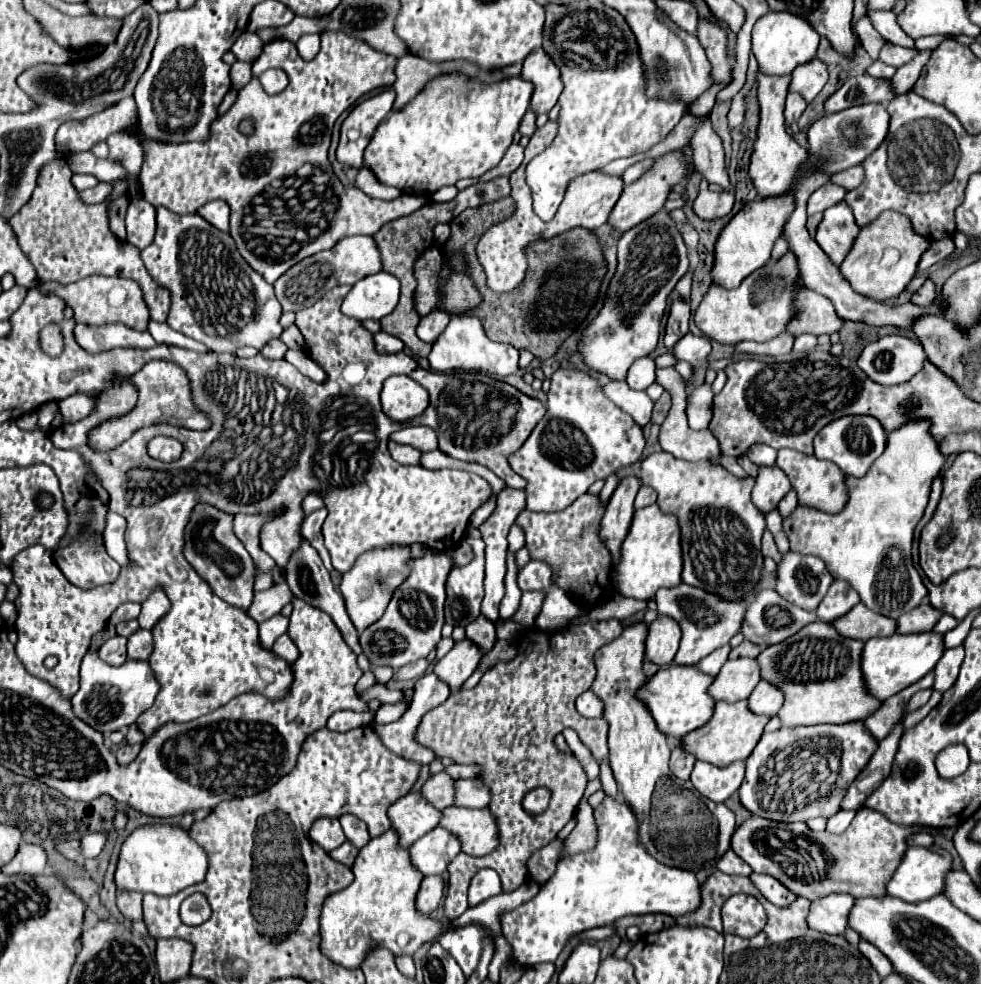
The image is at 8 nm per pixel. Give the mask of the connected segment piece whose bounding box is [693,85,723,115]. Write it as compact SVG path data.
M711 85L705 93L703 93L703 97L699 97L697 101L695 101L695 105L693 105L693 113L709 113L711 109L713 109L713 103L715 103L715 95L721 91L723 87L719 87L719 85Z

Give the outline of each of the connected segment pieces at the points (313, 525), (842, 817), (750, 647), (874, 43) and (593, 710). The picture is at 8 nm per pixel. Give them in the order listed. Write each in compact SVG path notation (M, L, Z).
M319 509L319 511L311 513L311 515L305 519L305 523L303 523L303 527L301 527L301 533L303 533L303 537L307 537L307 541L313 543L313 547L319 551L319 555L321 555L321 559L323 559L323 565L325 565L329 571L333 571L333 565L331 565L331 561L329 561L329 551L327 551L325 545L323 545L323 533L321 533L321 527L323 527L323 523L325 523L325 517L327 517L327 511L325 511L325 509Z
M843 809L843 811L839 811L837 815L833 815L833 817L827 821L827 831L829 831L829 833L843 833L843 831L851 825L853 817L855 817L855 811L853 811L853 809Z
M745 639L741 645L737 645L735 649L731 649L729 659L739 659L739 657L755 659L755 657L759 655L759 651L761 651L761 647L759 647L759 645L755 645L755 643L751 643L751 641L747 641L747 639Z
M863 15L861 19L857 19L855 31L857 31L859 39L861 39L861 47L863 47L873 59L877 59L879 49L885 45L885 39L875 31L875 27L871 25L871 19L869 19L867 15Z
M585 691L577 699L577 711L587 719L595 719L603 715L603 703L591 691Z

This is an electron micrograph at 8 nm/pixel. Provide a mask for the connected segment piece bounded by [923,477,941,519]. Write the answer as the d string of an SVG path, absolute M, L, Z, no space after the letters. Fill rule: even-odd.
M937 477L937 479L935 479L935 483L931 485L931 497L929 497L929 505L927 505L927 509L925 509L925 515L923 515L923 517L927 517L927 519L931 519L931 517L933 517L933 513L935 513L935 509L937 509L939 499L941 499L941 477Z

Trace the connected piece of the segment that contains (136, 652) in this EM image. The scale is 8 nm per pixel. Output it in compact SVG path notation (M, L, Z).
M137 629L127 643L127 655L129 659L137 659L137 661L145 661L151 655L151 647L153 647L153 639L151 639L151 631L145 629Z

